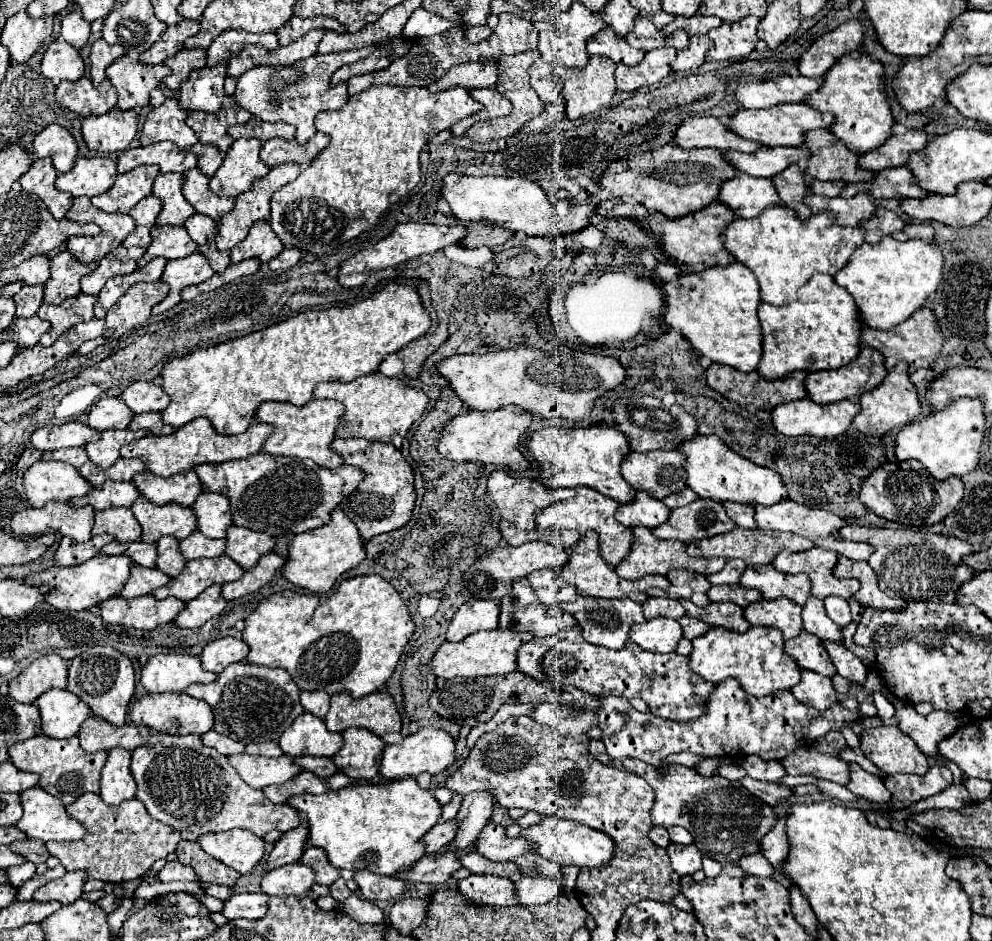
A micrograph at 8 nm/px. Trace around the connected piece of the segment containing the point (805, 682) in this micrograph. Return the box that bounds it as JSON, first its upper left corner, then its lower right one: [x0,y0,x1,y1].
[790,671,838,711]

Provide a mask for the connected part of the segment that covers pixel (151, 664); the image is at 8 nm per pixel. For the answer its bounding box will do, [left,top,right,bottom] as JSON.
[140,653,214,693]

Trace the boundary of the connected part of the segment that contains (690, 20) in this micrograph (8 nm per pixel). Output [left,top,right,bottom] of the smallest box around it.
[664,13,722,35]

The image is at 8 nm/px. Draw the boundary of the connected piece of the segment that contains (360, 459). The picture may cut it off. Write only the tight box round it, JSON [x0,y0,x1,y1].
[332,439,416,541]

